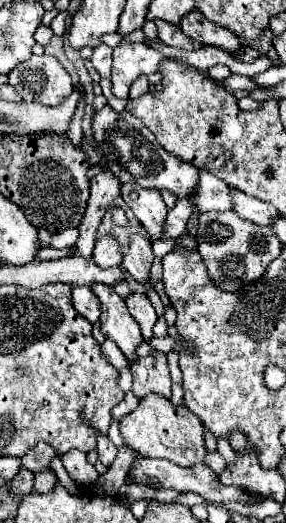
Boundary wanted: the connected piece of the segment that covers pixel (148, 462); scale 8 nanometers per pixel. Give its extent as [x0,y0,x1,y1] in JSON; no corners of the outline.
[128,458,260,504]

